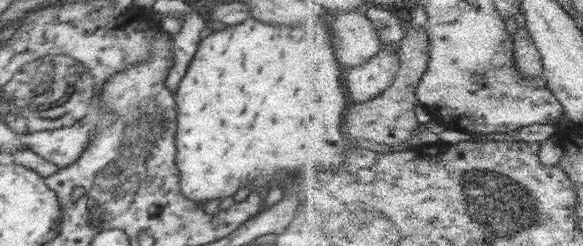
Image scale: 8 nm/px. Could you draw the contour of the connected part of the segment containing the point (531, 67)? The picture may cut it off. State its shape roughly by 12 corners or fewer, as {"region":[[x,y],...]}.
{"region":[[529,27],[515,35],[516,58],[525,77],[545,75],[544,54]]}

